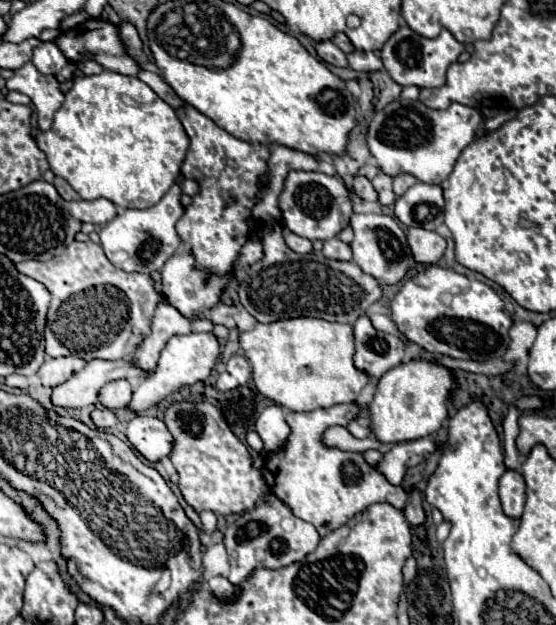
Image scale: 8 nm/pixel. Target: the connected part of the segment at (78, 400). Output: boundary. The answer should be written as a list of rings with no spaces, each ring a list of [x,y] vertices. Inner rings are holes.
[[[90,361],[82,371],[74,373],[66,383],[54,387],[52,403],[64,409],[80,409],[96,403],[98,391],[114,379],[140,379],[150,373],[136,369],[130,361]]]

